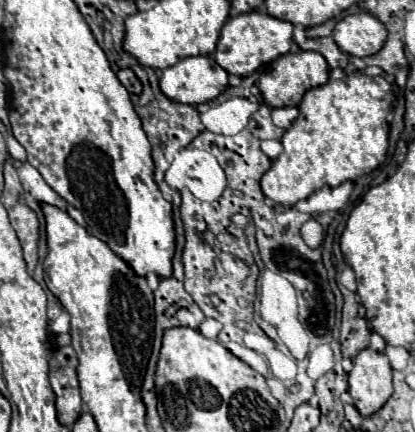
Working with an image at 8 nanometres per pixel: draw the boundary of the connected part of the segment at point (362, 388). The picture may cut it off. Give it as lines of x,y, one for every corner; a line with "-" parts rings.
371,348
359,352
349,372
349,394
361,416
379,412
393,394
389,358

